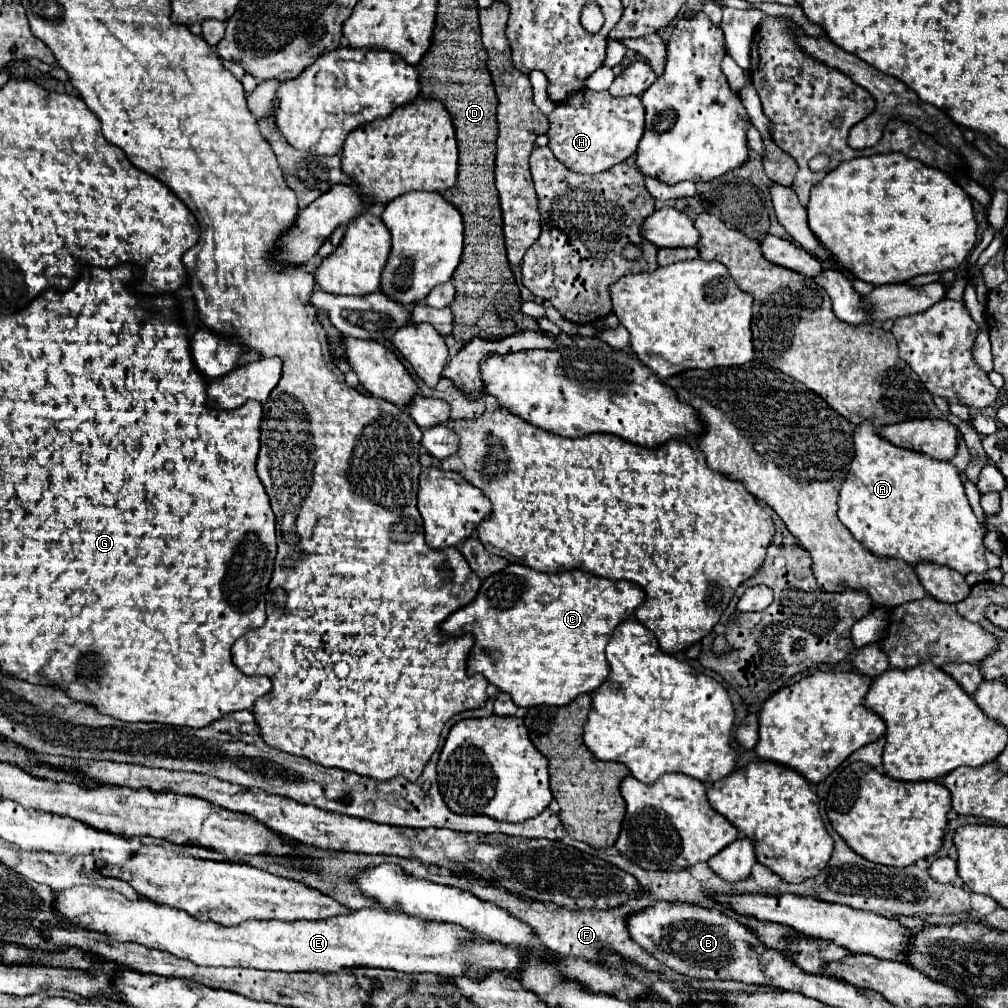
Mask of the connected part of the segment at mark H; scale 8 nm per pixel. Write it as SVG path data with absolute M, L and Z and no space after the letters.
M579 90L571 94L563 104L559 104L547 118L547 146L551 148L555 158L563 162L563 166L577 174L599 174L631 158L637 150L645 126L643 104L639 96L615 98L607 90Z

